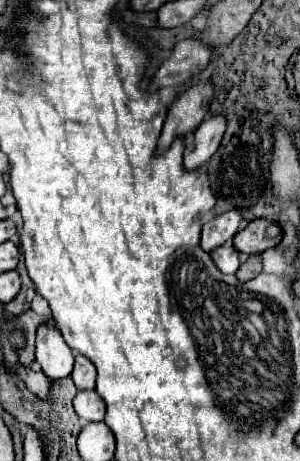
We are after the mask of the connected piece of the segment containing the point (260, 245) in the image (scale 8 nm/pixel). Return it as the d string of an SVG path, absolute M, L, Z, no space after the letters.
M254 219L250 221L242 231L236 233L234 237L234 247L242 253L254 255L254 253L264 253L266 249L274 247L280 243L282 235L276 237L268 237L266 229L272 225L272 221L268 219Z

